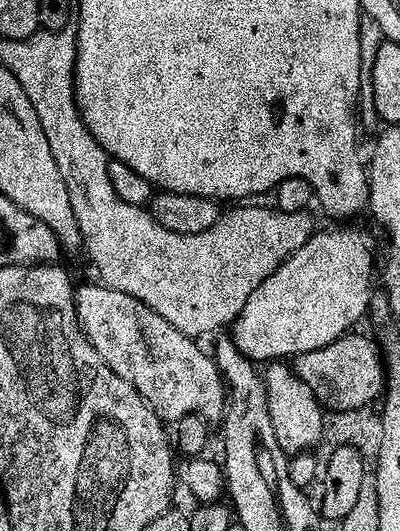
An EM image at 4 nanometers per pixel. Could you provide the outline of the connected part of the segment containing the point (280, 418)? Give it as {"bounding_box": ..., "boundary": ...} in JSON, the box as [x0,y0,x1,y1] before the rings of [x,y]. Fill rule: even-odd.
{"bounding_box":[264,364,327,456],"boundary":[[[270,364],[265,367],[264,381],[268,396],[268,412],[272,416],[272,428],[276,428],[276,440],[288,456],[309,454],[324,439],[327,433],[327,415],[318,397],[300,380],[300,376],[290,364]]]}

